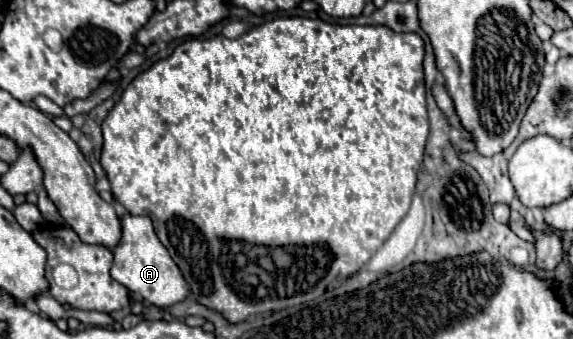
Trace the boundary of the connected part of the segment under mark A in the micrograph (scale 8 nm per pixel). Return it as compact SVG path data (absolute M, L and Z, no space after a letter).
M126 214L122 218L122 240L112 252L114 252L114 266L110 270L112 278L124 284L134 294L142 296L146 302L166 308L166 306L182 302L190 294L188 282L184 280L176 262L170 258L168 250L162 246L162 242L154 234L152 220L148 216Z

